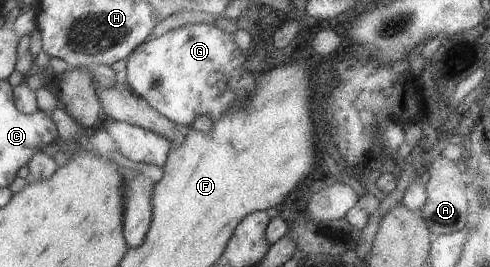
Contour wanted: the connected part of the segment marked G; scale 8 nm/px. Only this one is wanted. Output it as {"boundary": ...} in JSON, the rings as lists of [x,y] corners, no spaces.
{"boundary":[[[200,22],[184,24],[156,38],[149,37],[128,54],[121,79],[128,83],[128,88],[136,96],[143,98],[160,116],[171,120],[182,132],[190,129],[194,116],[204,115],[211,121],[218,120],[224,112],[230,110],[232,104],[236,104],[236,100],[242,104],[244,98],[250,98],[252,84],[256,84],[259,73],[245,68],[247,57],[236,48],[232,35],[216,28],[214,24]]]}

